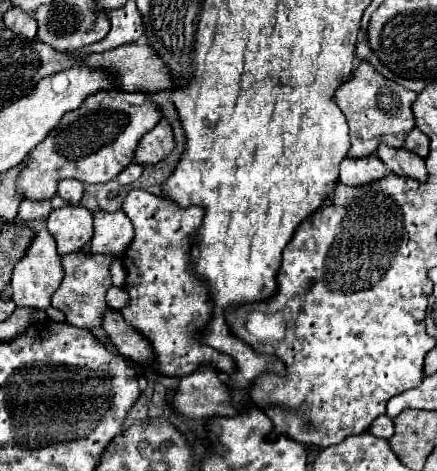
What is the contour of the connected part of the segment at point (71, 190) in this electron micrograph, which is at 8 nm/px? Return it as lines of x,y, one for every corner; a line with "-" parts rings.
65,180
65,182
59,182
59,190
57,194
69,202
71,206
77,206
81,202
81,196
83,196
83,184
77,182
77,180

